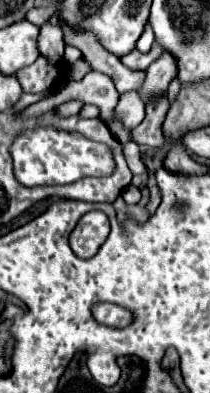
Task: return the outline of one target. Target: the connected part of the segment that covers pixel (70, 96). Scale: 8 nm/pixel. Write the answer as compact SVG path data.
M88 72L86 78L82 78L80 82L66 82L62 86L62 90L58 90L54 96L24 108L22 112L18 112L18 118L40 116L40 114L50 112L52 108L56 108L56 106L60 106L60 104L64 104L68 100L80 100L84 104L96 104L100 108L100 118L108 124L110 132L120 142L128 142L130 140L130 130L126 130L122 124L112 122L114 106L116 106L118 98L120 98L120 94L116 92L110 78L106 78L100 72Z

